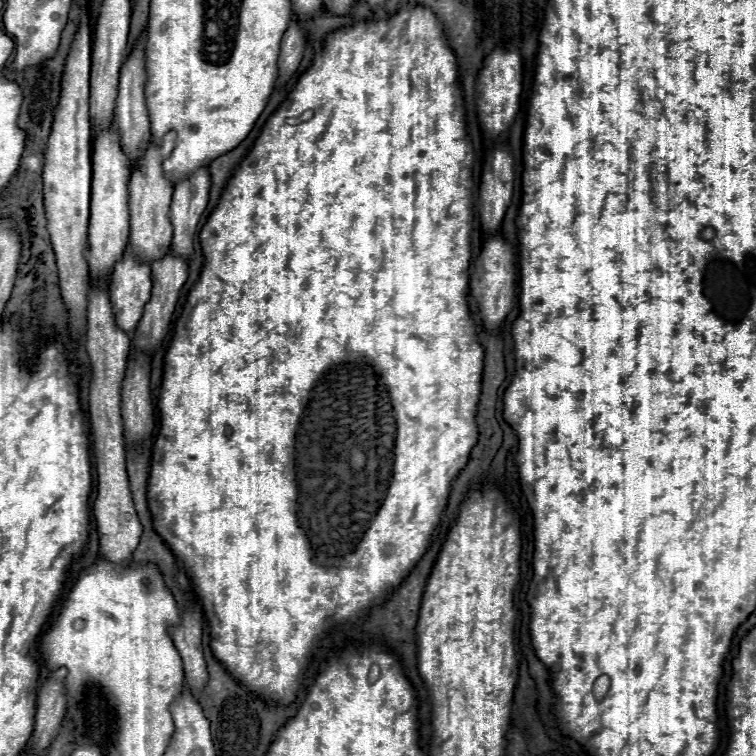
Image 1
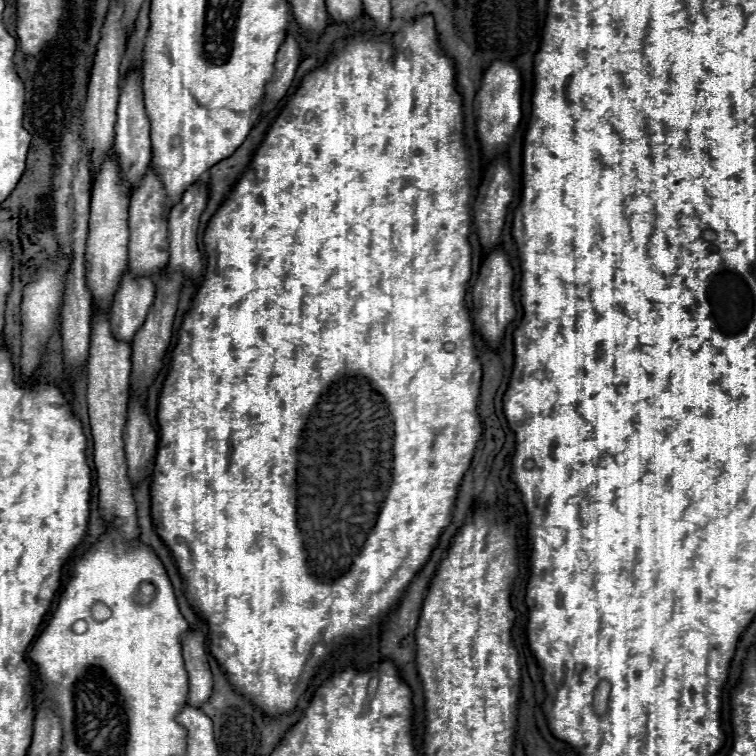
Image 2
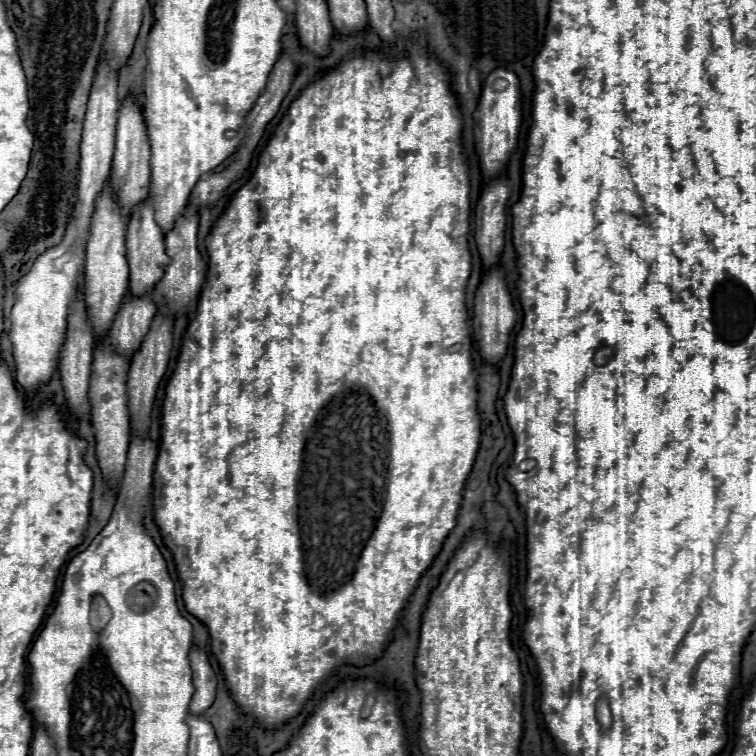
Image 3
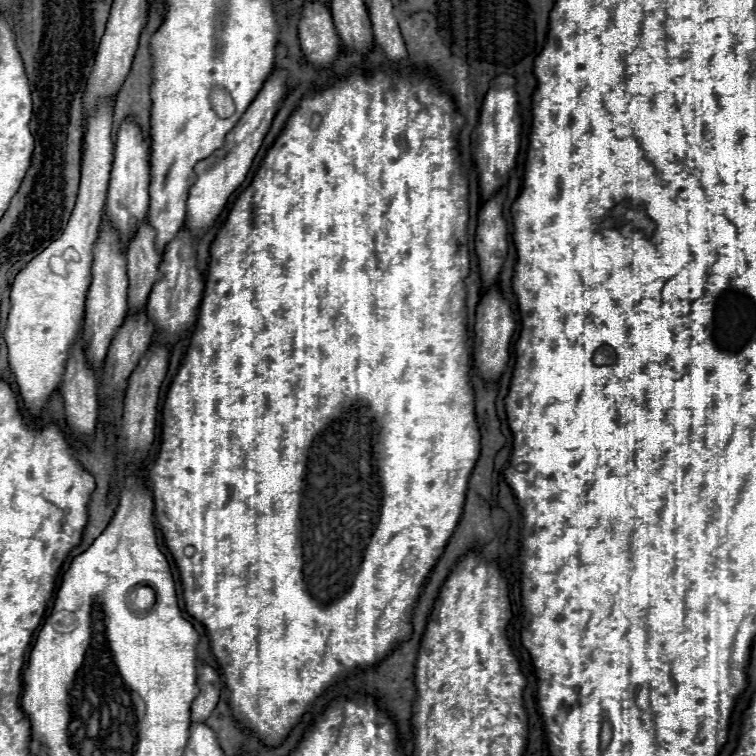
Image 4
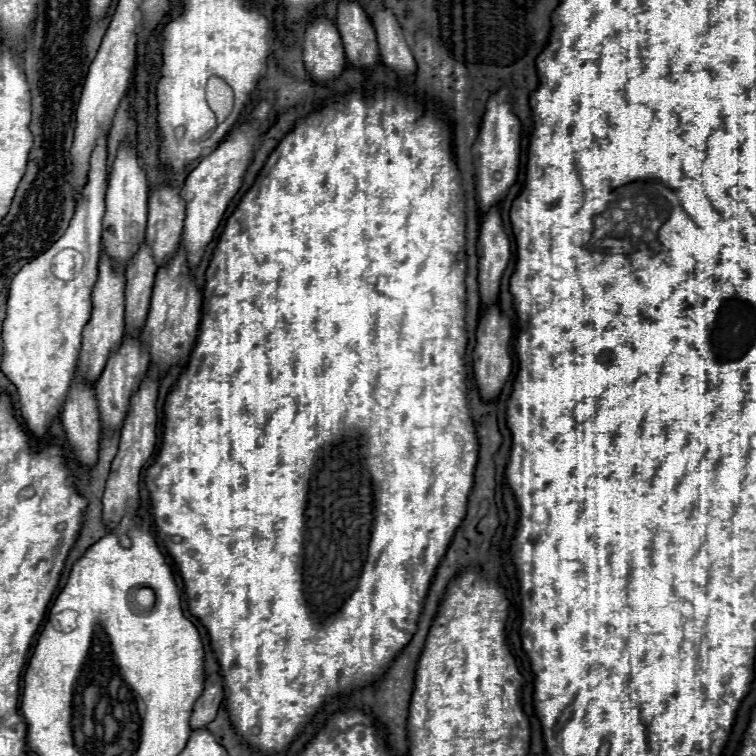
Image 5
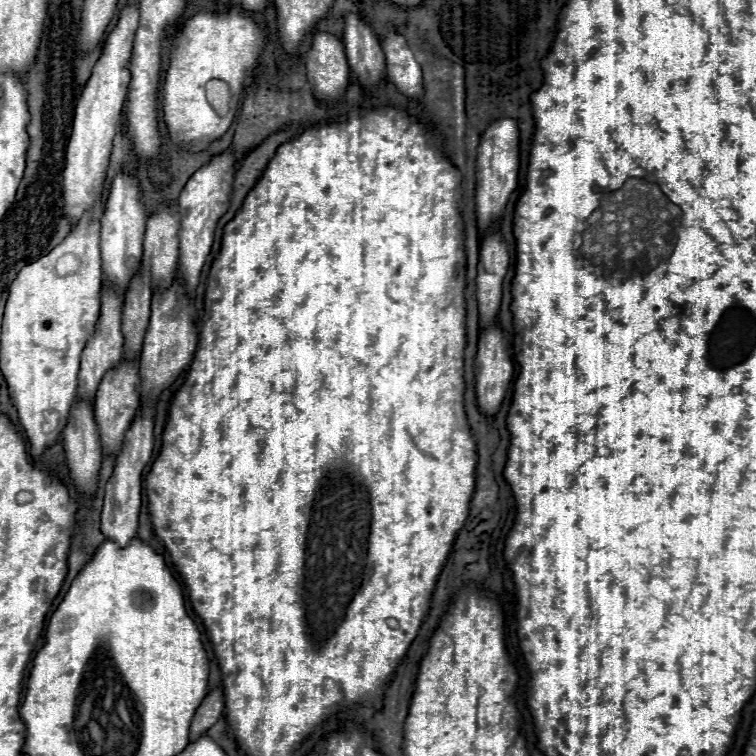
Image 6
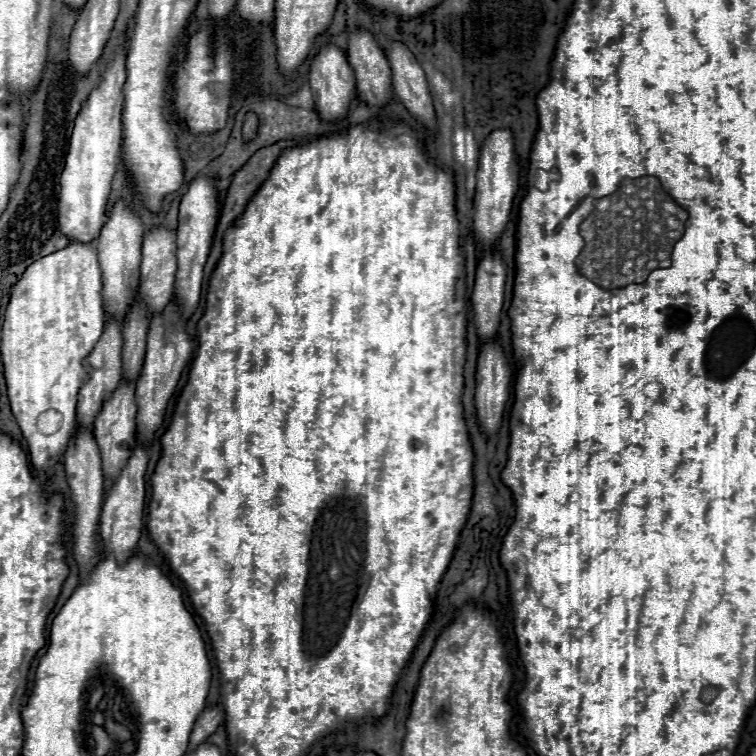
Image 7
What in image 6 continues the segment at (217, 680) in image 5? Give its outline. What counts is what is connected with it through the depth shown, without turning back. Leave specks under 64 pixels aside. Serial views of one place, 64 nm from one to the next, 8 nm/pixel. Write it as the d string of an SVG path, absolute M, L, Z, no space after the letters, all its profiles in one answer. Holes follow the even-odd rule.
M220 690L210 692L202 700L200 708L196 710L196 716L190 726L190 740L194 742L194 740L198 740L198 736L204 736L204 732L208 732L222 718L222 710L224 710L222 692Z

